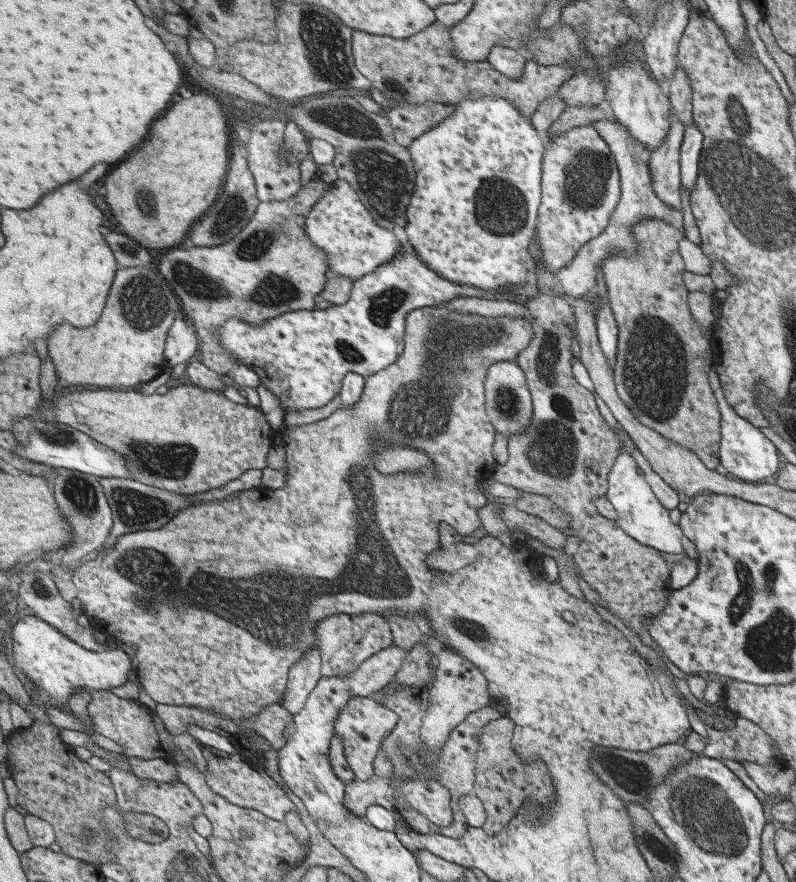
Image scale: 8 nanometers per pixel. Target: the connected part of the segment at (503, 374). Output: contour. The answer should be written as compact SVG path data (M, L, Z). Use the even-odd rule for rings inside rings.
M499 361L491 364L484 376L486 415L490 423L507 436L522 433L531 422L531 400L527 378L523 378L523 373L514 361Z

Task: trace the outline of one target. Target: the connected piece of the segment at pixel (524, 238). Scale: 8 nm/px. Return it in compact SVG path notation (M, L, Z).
M488 95L481 99L457 102L449 117L414 138L409 145L409 158L415 166L415 188L407 210L408 224L402 232L405 243L412 247L422 263L431 268L437 275L440 275L441 278L455 284L472 286L485 292L494 292L498 288L506 288L506 286L512 286L512 284L524 284L524 282L532 280L534 261L527 251L527 246L529 246L531 237L534 236L535 219L537 219L537 212L541 205L543 154L544 146L537 137L535 129L532 128L530 118L521 115L521 112L517 111L517 107L512 106L512 100Z

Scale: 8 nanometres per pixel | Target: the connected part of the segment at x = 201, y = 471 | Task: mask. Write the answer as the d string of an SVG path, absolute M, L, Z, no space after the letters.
M179 385L169 390L169 394L153 396L115 390L67 392L59 398L59 406L61 422L65 422L67 426L77 426L77 430L85 430L85 434L101 442L112 442L107 446L128 458L129 470L132 470L135 479L179 494L194 495L221 488L251 468L262 471L268 467L271 449L277 446L273 443L272 423L260 408L249 404L239 405L225 398L222 391L205 389L198 385Z

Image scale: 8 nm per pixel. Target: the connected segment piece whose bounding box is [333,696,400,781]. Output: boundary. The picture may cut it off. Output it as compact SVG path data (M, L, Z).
M357 696L339 713L333 723L333 735L343 739L343 750L347 764L351 766L355 778L366 781L375 776L373 760L377 758L383 739L389 736L397 726L400 715L388 707L377 703L375 698Z

